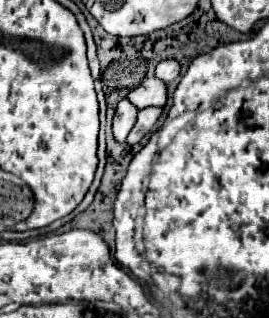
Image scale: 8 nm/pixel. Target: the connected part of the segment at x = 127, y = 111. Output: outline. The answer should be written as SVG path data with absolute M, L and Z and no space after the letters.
M123 98L117 104L115 118L113 118L113 134L115 134L115 140L125 142L127 134L135 126L135 122L137 122L137 106L131 106L131 102L127 98Z

